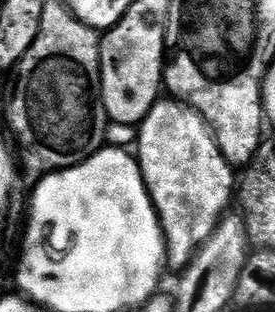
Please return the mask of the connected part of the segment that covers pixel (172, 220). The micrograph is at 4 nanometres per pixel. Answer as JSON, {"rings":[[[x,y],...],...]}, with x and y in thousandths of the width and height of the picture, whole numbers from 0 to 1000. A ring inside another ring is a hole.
{"rings":[[[582,321],[564,330],[542,372],[527,372],[527,385],[502,407],[502,481],[505,548],[520,554],[520,587],[578,686],[578,712],[593,724],[593,756],[607,766],[604,837],[611,843],[640,840],[651,859],[676,856],[727,788],[753,772],[753,760],[796,724],[800,699],[829,683],[825,657],[840,647],[840,606],[851,596],[858,606],[862,596],[858,548],[818,513],[749,385],[698,340],[647,321]]]}

